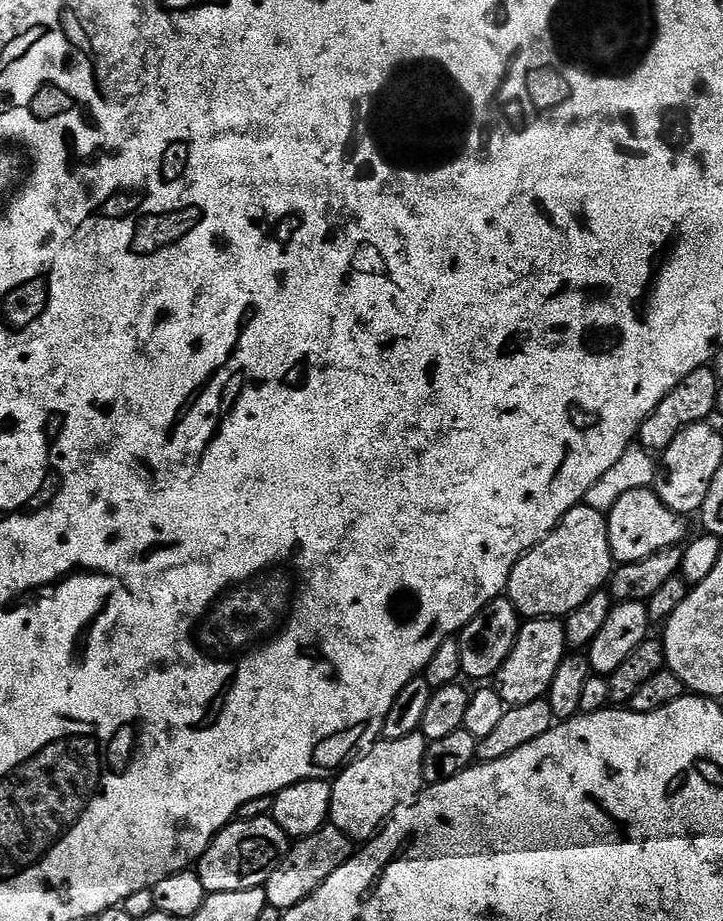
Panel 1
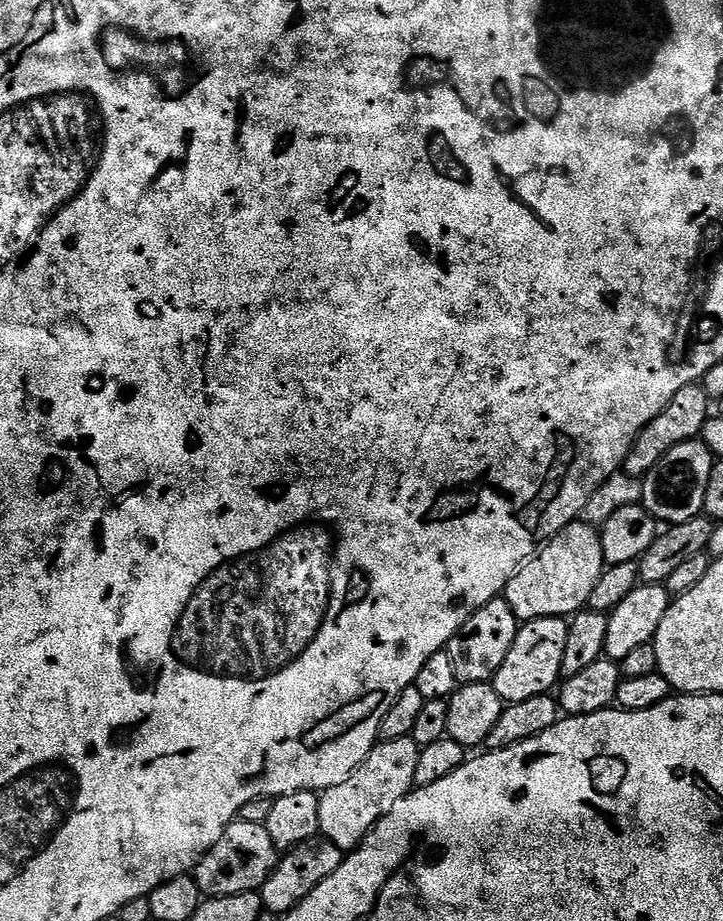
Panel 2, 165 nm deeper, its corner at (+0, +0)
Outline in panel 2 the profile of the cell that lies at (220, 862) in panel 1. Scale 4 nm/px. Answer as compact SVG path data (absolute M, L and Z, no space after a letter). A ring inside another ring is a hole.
M237 819L224 831L222 838L194 869L196 885L205 897L233 896L243 892L256 892L264 885L266 878L276 869L278 850L263 824Z

